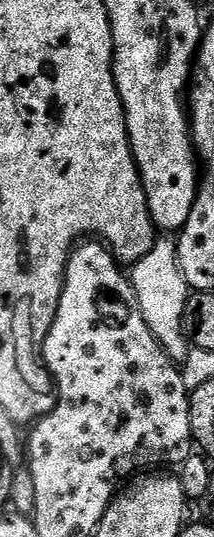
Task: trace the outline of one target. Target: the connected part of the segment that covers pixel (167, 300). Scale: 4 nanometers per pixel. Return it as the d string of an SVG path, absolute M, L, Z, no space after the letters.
M170 239L155 240L152 251L148 251L144 259L140 259L133 265L128 276L138 296L144 323L148 323L152 335L156 335L166 354L174 362L182 363L186 357L186 349L188 350L186 334L182 332L182 320L184 307L188 303L192 290L180 271L177 244Z

